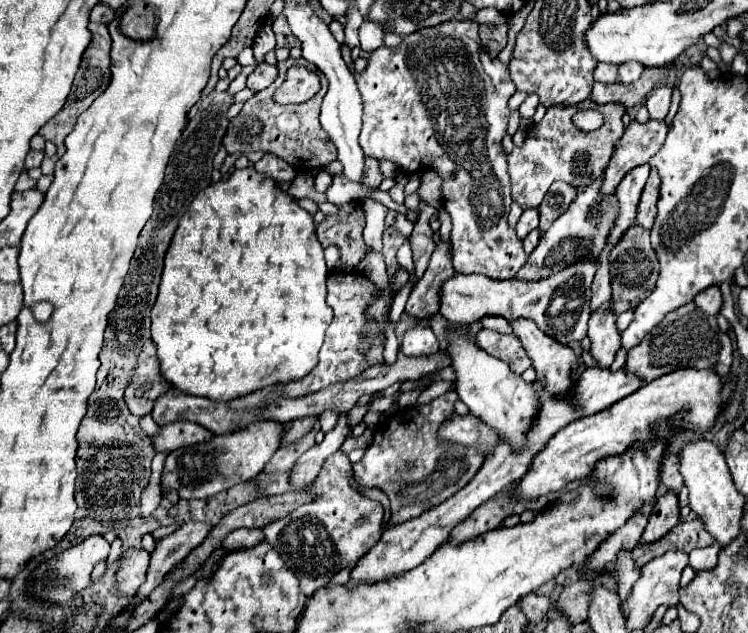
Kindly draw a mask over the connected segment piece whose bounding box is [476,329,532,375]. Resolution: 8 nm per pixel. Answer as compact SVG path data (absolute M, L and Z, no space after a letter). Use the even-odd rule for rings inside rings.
M482 329L482 331L478 331L476 341L478 341L480 349L506 361L516 375L522 375L532 365L530 357L526 355L526 351L522 349L520 341L514 335L502 335L502 333L496 333L490 329Z

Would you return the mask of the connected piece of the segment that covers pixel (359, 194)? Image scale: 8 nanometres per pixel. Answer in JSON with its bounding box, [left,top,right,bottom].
[326,175,408,215]

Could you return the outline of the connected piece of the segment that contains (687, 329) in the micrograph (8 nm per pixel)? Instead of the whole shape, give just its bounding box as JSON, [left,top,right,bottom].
[626,303,732,383]

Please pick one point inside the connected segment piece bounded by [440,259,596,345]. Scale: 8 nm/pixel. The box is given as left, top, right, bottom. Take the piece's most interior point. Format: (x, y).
(560, 305)

